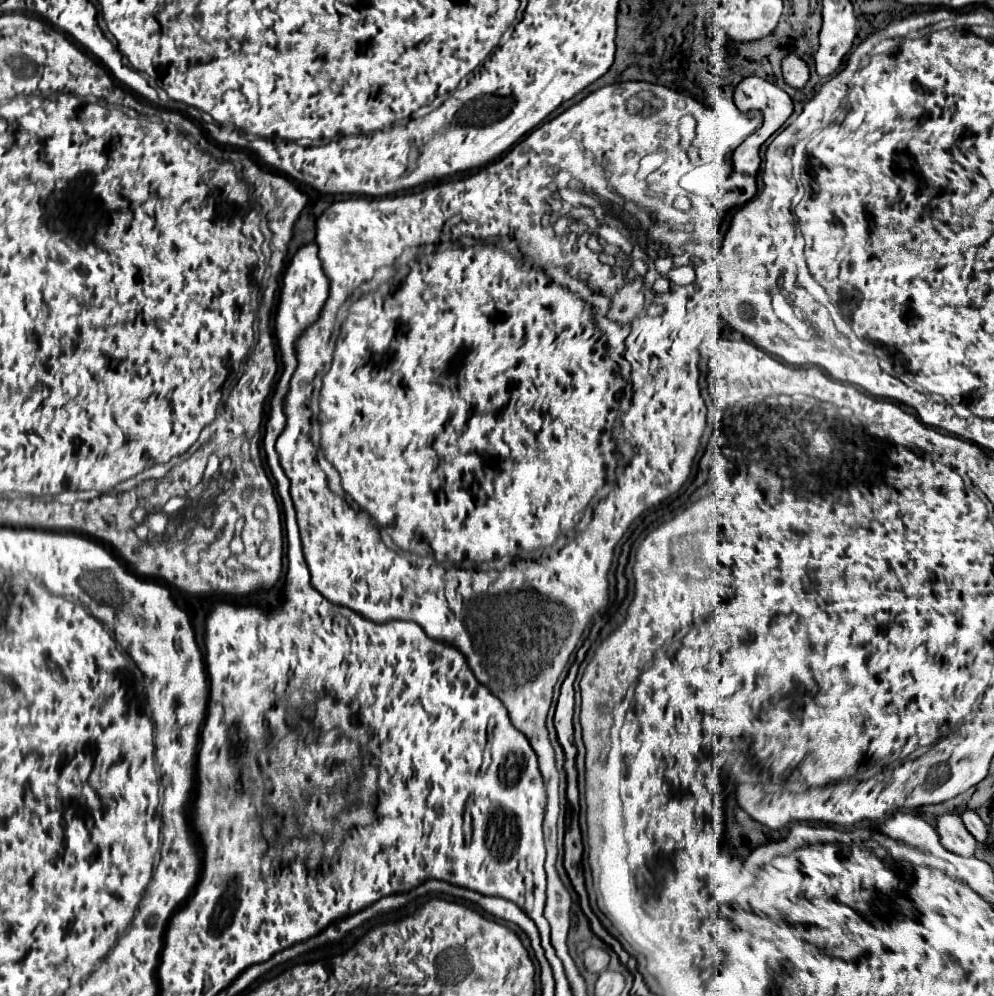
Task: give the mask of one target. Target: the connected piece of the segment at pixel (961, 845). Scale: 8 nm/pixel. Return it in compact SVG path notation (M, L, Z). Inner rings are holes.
M945 814L937 820L937 832L941 836L941 844L961 856L973 856L977 840L967 832L961 824L959 814Z

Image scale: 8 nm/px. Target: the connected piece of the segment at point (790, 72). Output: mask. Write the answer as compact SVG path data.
M789 52L783 58L783 72L785 72L785 82L791 84L793 88L803 88L809 80L809 66L803 58L799 58L795 52Z

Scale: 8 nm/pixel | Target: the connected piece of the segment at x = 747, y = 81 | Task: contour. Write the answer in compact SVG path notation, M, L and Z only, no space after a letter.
M747 76L737 84L735 104L743 112L747 110L763 112L763 124L751 136L771 138L793 114L793 100L789 98L789 94L757 76Z

